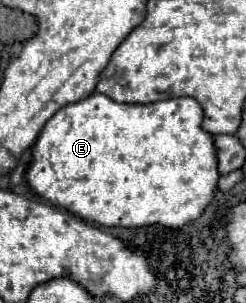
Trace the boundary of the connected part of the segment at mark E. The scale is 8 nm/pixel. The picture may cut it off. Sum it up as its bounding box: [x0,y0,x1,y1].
[26,91,220,227]

